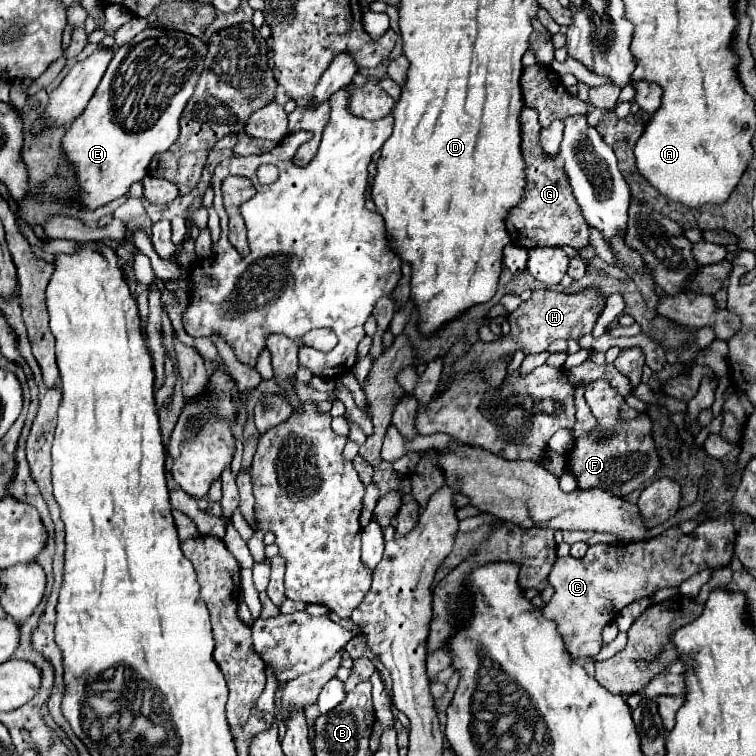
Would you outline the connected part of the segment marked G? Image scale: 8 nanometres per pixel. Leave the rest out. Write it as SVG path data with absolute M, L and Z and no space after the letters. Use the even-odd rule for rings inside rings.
M524 107L520 111L520 127L522 127L522 157L526 161L526 187L520 205L510 209L506 217L506 229L512 237L512 243L520 247L556 247L568 245L574 249L582 249L588 245L588 227L582 217L578 217L578 205L572 195L568 177L564 173L564 163L560 157L554 161L544 155L538 145L538 113L536 109Z

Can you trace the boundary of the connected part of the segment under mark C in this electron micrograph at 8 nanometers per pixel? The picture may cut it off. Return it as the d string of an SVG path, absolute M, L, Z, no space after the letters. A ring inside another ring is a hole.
M724 515L704 521L688 535L670 527L662 535L642 543L596 543L590 545L588 553L580 559L572 555L558 557L548 577L554 595L542 613L558 625L558 633L572 659L594 657L602 647L600 631L606 623L616 619L614 615L636 599L650 597L658 589L680 587L682 581L708 567L726 565L734 555L735 538L730 517Z

